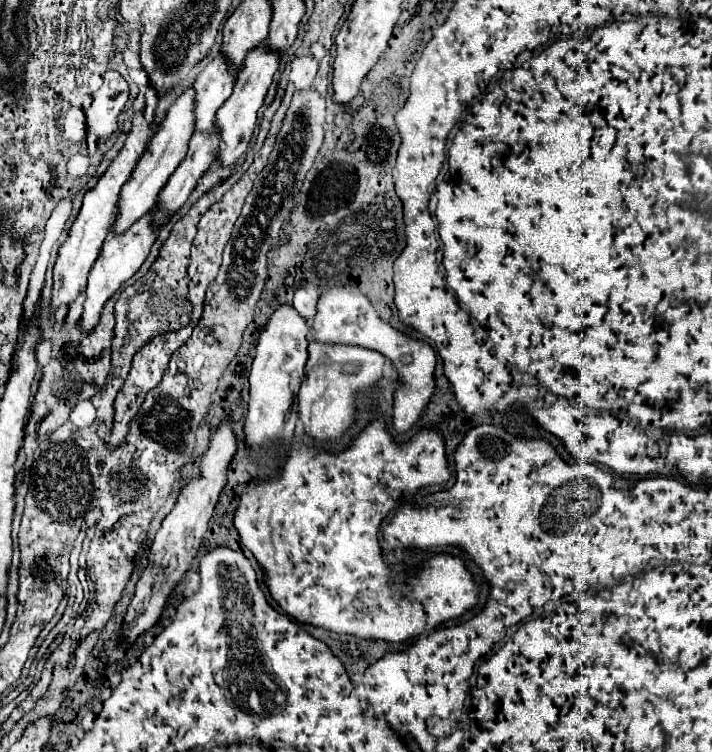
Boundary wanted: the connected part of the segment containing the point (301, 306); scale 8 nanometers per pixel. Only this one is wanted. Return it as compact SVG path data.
M304 285L294 293L294 309L300 313L300 317L304 317L306 321L314 319L318 297L320 295L314 285Z

